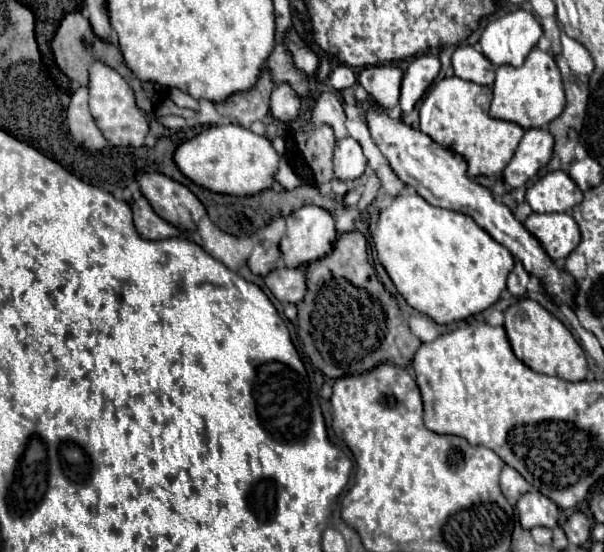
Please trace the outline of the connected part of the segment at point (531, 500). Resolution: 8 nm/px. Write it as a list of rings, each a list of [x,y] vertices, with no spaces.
[[[529,491],[523,497],[519,497],[517,513],[523,529],[533,529],[533,527],[553,529],[559,517],[557,505],[539,491]]]

